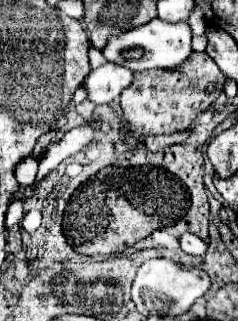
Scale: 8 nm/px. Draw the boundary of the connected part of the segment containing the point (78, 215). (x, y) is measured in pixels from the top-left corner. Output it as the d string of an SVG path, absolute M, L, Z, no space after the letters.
M137 166L137 168L103 168L93 178L87 178L69 198L65 214L63 214L63 234L71 248L83 256L97 256L97 254L117 254L125 252L133 246L135 240L147 238L151 232L173 226L179 222L191 206L191 194L185 182L165 168L157 166Z

